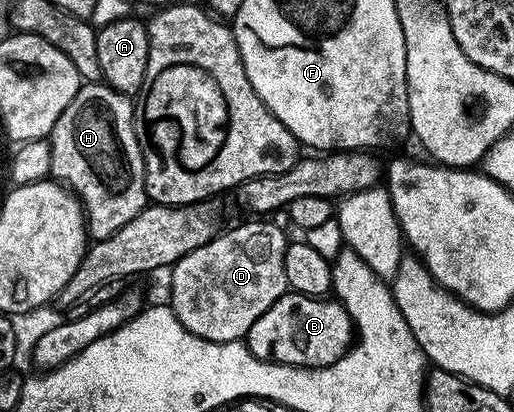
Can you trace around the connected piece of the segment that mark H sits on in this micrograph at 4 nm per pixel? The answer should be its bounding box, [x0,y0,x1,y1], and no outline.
[47,82,150,240]

